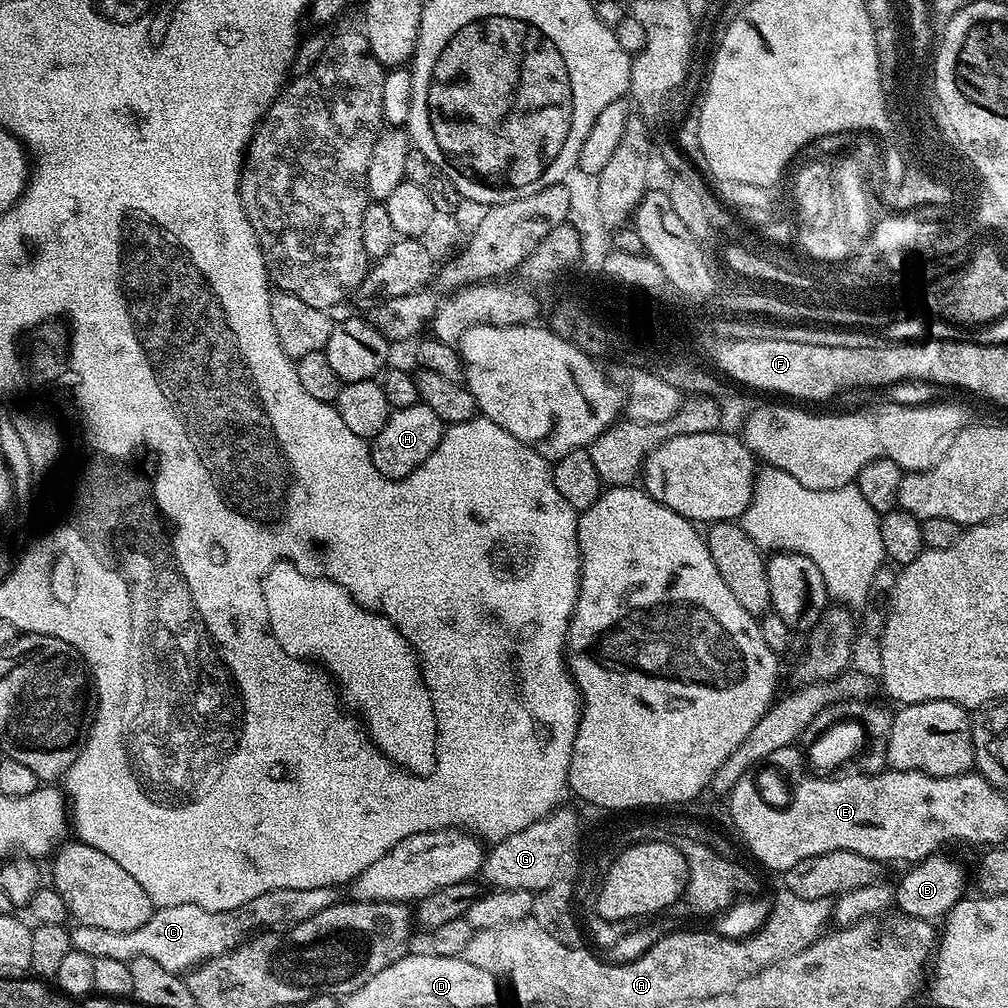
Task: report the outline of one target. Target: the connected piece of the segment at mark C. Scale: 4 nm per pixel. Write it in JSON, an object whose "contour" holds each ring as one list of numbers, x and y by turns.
{"contour":[[315,886,306,890,270,890,258,894,258,898,254,898,246,906,234,908,229,912,211,912,193,904,157,907,146,926,138,926,138,930,129,932,101,930,99,926,76,924,71,929,72,947,95,960,116,958,130,961,139,956,154,958,154,962,166,966,166,970,184,974,204,961,235,948,253,930,272,930,277,926,296,924,299,920,313,916,318,910,337,903,338,896,335,890,322,887]]}

